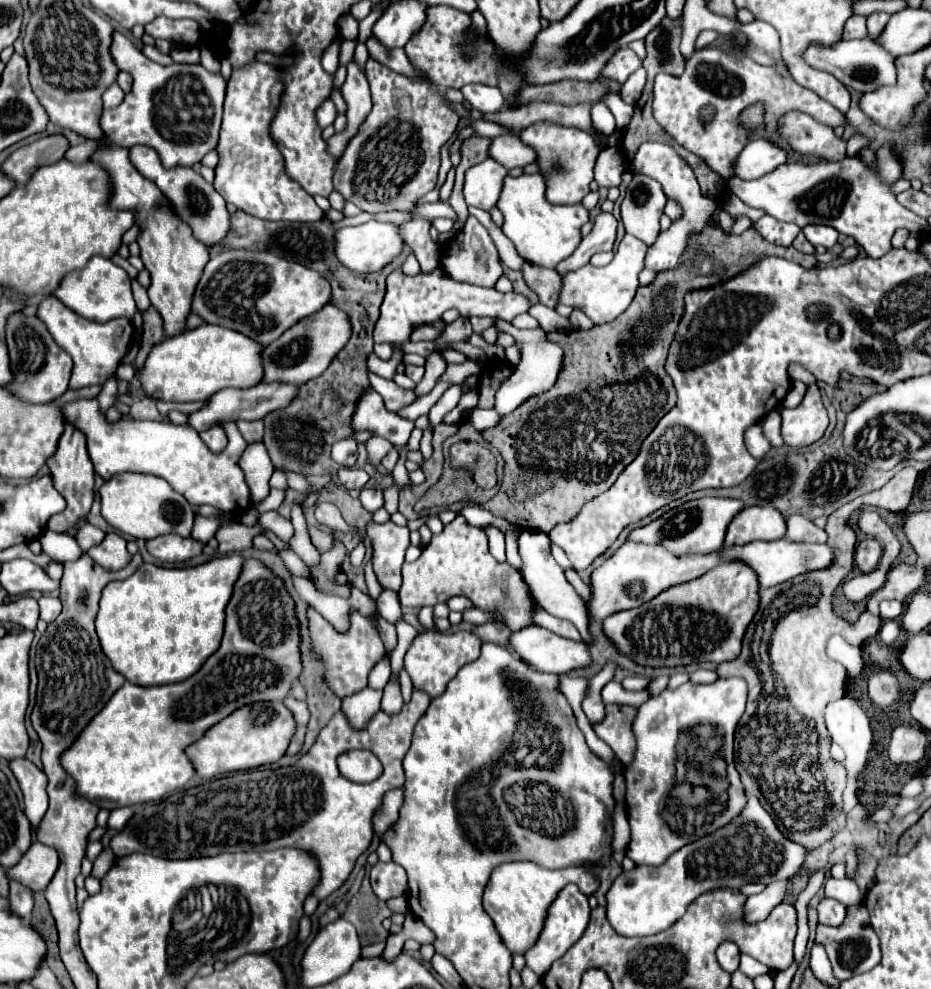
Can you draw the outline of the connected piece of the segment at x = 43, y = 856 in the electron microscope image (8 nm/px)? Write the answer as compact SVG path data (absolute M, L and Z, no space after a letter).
M33 842L15 866L5 868L5 876L7 880L27 886L31 892L43 892L57 872L57 866L59 858L55 850L43 846L41 842Z

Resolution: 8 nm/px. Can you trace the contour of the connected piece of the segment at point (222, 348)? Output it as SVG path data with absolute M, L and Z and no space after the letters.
M201 324L155 344L145 364L135 370L135 378L143 394L155 402L203 402L223 388L251 388L259 384L263 376L263 370L259 370L259 350L263 350L263 346L251 342L245 334L223 326Z

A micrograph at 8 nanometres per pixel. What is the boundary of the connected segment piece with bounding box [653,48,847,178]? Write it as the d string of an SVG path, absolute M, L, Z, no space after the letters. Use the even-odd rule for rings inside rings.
M719 48L695 50L693 56L687 60L685 72L681 76L659 74L655 78L653 94L655 94L653 100L655 120L678 144L701 156L713 170L717 170L725 178L733 176L731 162L747 142L747 132L739 128L737 120L741 110L751 102L761 100L765 104L769 122L779 118L781 112L799 110L829 128L847 126L845 114L835 110L835 106L831 106L829 102L823 102L815 92L799 86L791 76L783 76L775 72L771 66L761 66L747 56L737 58L735 54L723 54L723 50ZM703 106L715 108L711 122L701 120L699 112Z

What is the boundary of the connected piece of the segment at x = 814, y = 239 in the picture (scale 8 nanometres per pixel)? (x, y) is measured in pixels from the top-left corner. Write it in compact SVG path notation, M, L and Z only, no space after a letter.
M805 226L803 234L813 246L825 246L825 248L835 246L839 238L839 232L835 232L831 226Z

